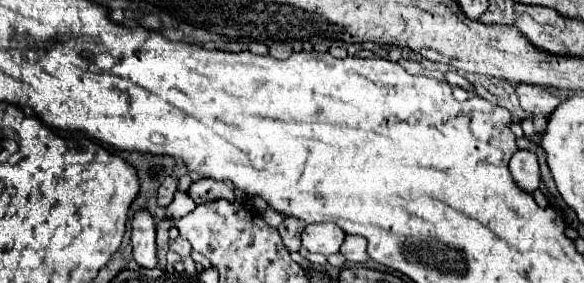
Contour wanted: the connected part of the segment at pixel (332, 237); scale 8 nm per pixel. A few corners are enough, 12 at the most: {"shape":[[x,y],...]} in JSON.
{"shape":[[311,223],[303,247],[325,257],[337,253],[345,233],[333,223]]}

